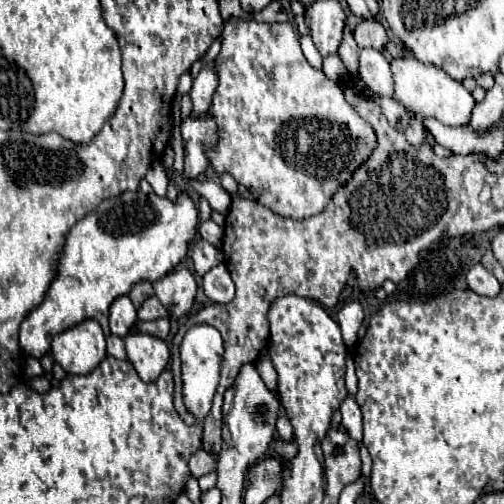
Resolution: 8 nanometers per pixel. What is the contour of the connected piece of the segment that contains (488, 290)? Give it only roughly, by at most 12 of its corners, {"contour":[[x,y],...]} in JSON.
{"contour":[[481,264],[467,272],[467,286],[479,296],[497,296],[499,282]]}

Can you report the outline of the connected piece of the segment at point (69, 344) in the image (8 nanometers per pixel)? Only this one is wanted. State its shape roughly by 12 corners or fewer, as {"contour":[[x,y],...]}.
{"contour":[[85,320],[57,334],[51,356],[89,374],[107,356],[103,328]]}

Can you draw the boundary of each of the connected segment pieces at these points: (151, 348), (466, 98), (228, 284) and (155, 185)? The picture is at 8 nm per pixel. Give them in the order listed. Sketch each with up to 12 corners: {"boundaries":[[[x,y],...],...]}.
{"boundaries":[[[127,334],[127,356],[143,382],[169,366],[163,340]],[[395,58],[395,98],[417,116],[467,126],[471,92],[435,66]],[[225,264],[203,276],[203,290],[213,302],[231,302],[233,280]],[[153,162],[145,180],[157,196],[167,194],[169,182],[159,162]]]}

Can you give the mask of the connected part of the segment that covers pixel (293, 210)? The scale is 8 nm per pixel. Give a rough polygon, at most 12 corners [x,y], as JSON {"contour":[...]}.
{"contour":[[229,18],[215,174],[319,214],[371,126],[289,22]]}

